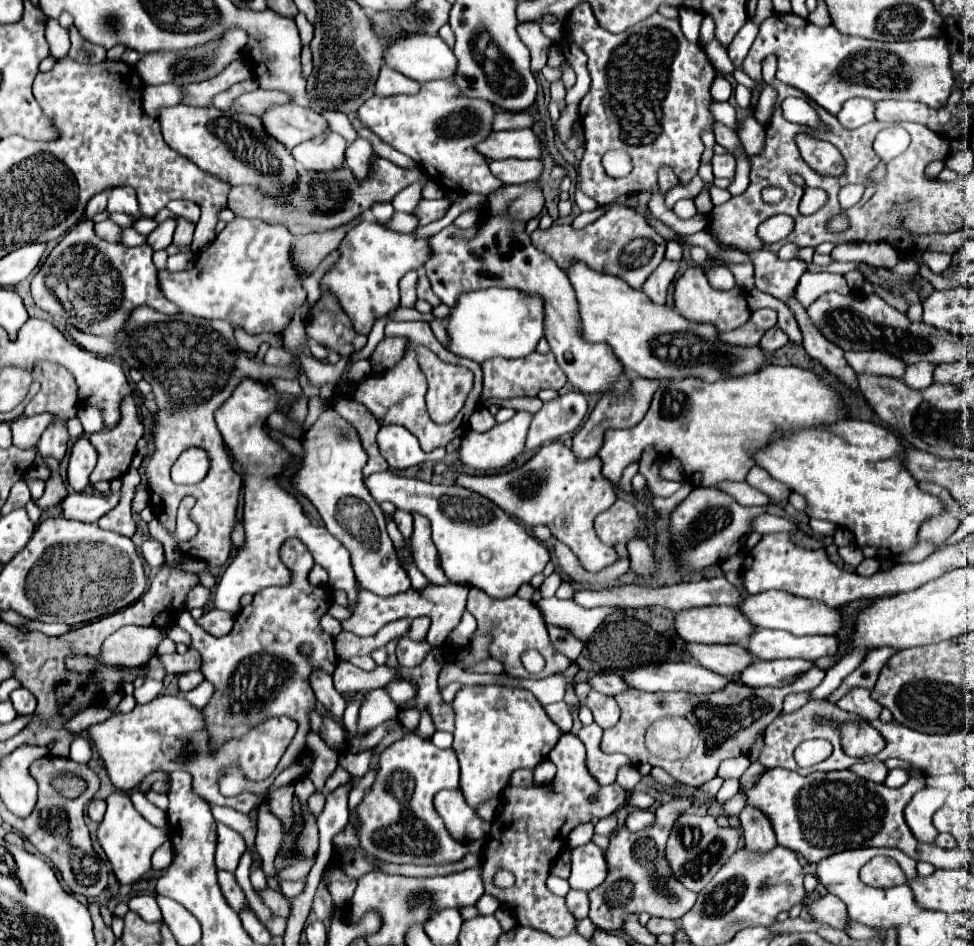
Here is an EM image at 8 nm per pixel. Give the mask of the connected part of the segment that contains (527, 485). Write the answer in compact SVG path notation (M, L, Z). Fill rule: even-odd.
M551 442L541 446L523 466L503 474L459 474L457 484L489 498L529 526L549 526L551 534L571 548L585 570L599 572L617 560L615 548L605 546L593 530L597 506L613 506L617 500L615 486L601 474L601 466L599 456L581 460L563 442Z

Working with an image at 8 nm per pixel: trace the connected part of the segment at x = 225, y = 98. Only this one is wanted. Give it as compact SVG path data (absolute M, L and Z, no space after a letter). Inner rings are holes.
M249 78L249 80L245 80L245 82L239 82L239 84L235 84L235 86L231 86L229 90L225 90L225 92L221 92L215 100L213 100L213 104L217 106L217 108L223 108L223 110L227 110L227 108L231 108L233 106L233 102L241 96L241 94L245 94L245 92L251 92L251 90L255 90L257 88L257 82L253 80L253 78Z

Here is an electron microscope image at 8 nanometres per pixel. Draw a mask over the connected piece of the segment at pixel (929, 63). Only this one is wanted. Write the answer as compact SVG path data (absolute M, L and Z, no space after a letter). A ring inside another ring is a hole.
M773 14L769 16L761 26L759 34L743 60L743 72L749 76L755 76L755 80L761 80L759 70L761 70L761 56L777 56L777 78L785 84L791 84L805 92L811 100L815 100L819 106L823 106L827 112L837 114L845 100L855 98L855 96L865 96L877 100L915 100L923 102L929 108L943 108L947 104L947 98L953 90L955 84L955 74L951 72L951 46L947 38L925 38L925 40L915 40L915 42L877 42L877 40L867 40L861 36L847 36L835 30L835 26L815 26L795 14Z

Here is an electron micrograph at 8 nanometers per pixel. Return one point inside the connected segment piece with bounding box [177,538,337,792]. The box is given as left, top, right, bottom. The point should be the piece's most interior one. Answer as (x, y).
(265, 640)

